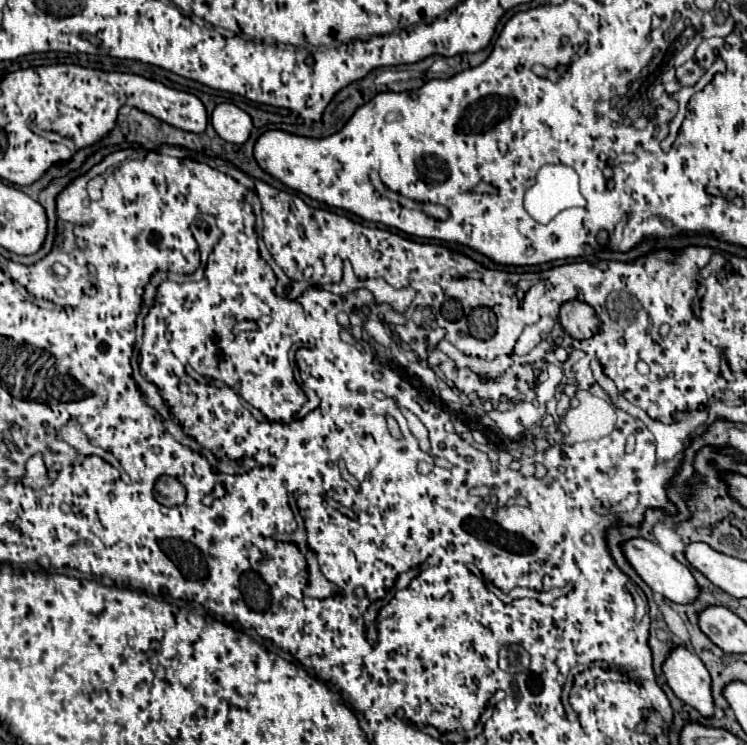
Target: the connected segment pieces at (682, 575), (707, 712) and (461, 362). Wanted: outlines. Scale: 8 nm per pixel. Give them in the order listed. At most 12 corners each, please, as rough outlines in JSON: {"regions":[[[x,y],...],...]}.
{"regions":[[[630,539],[624,553],[636,573],[672,603],[694,603],[690,569],[660,545]],[[676,647],[664,675],[678,699],[714,717],[712,679],[698,655]],[[446,340],[436,347],[458,367],[471,368],[485,381],[503,375],[511,356],[486,362],[465,355]]]}

